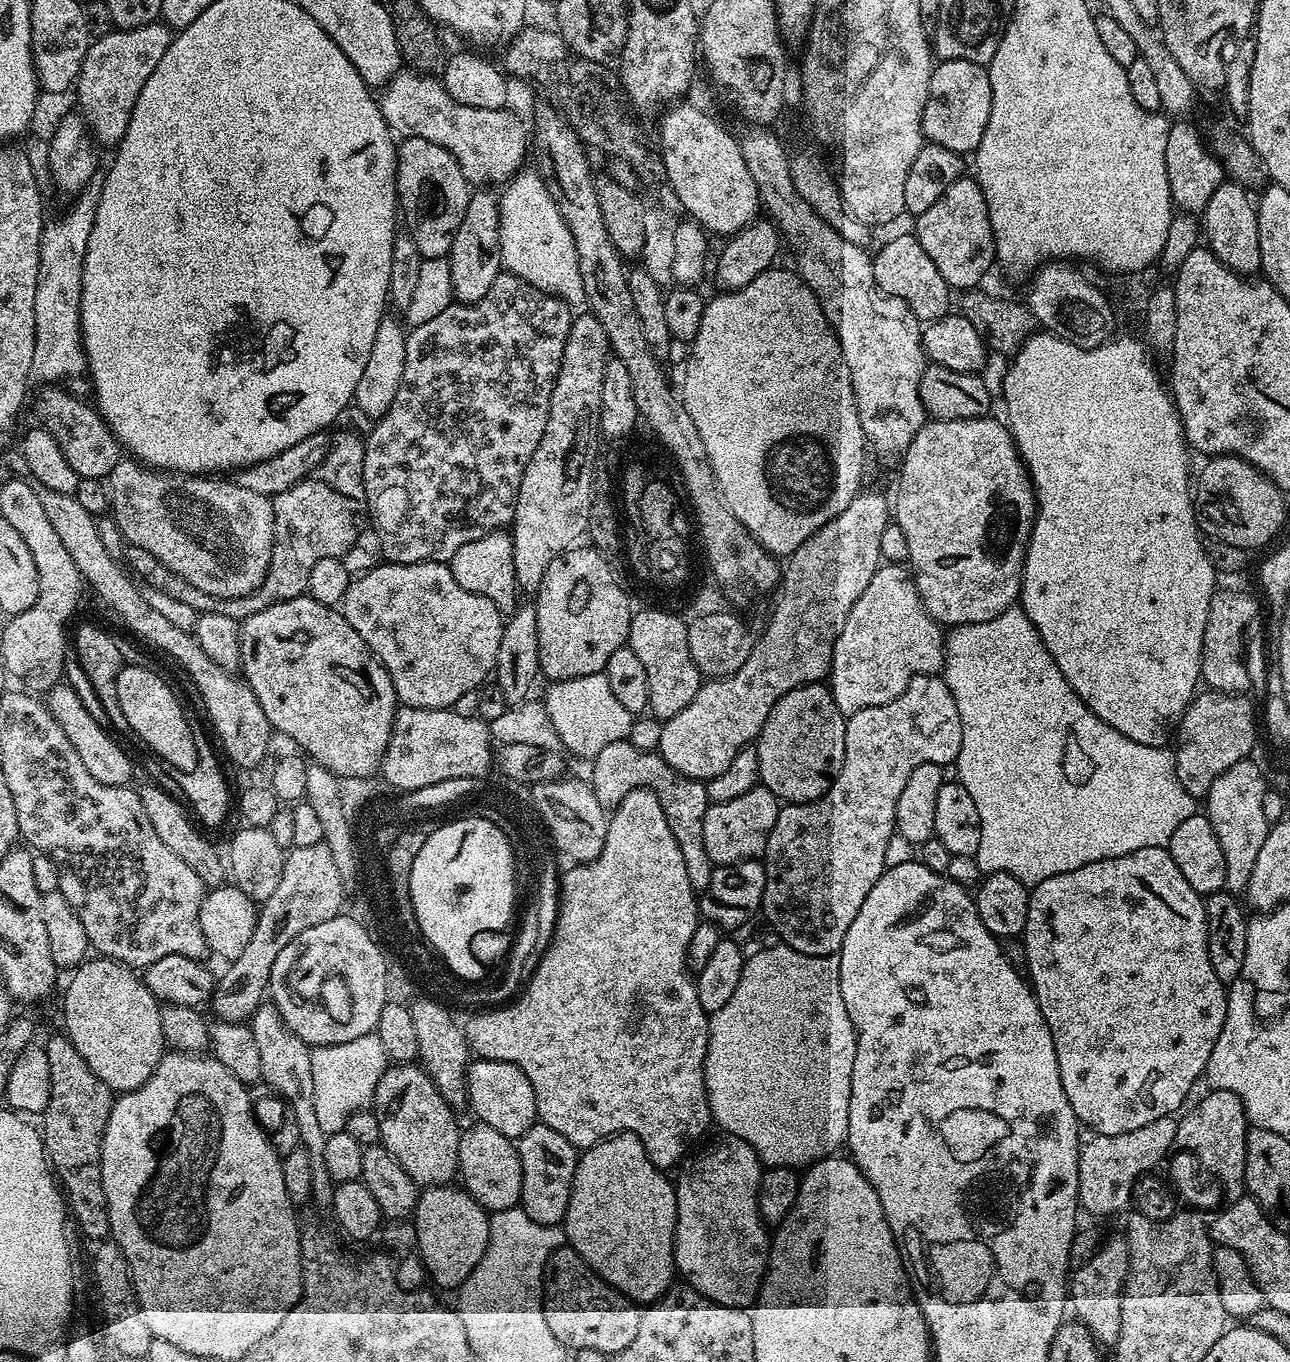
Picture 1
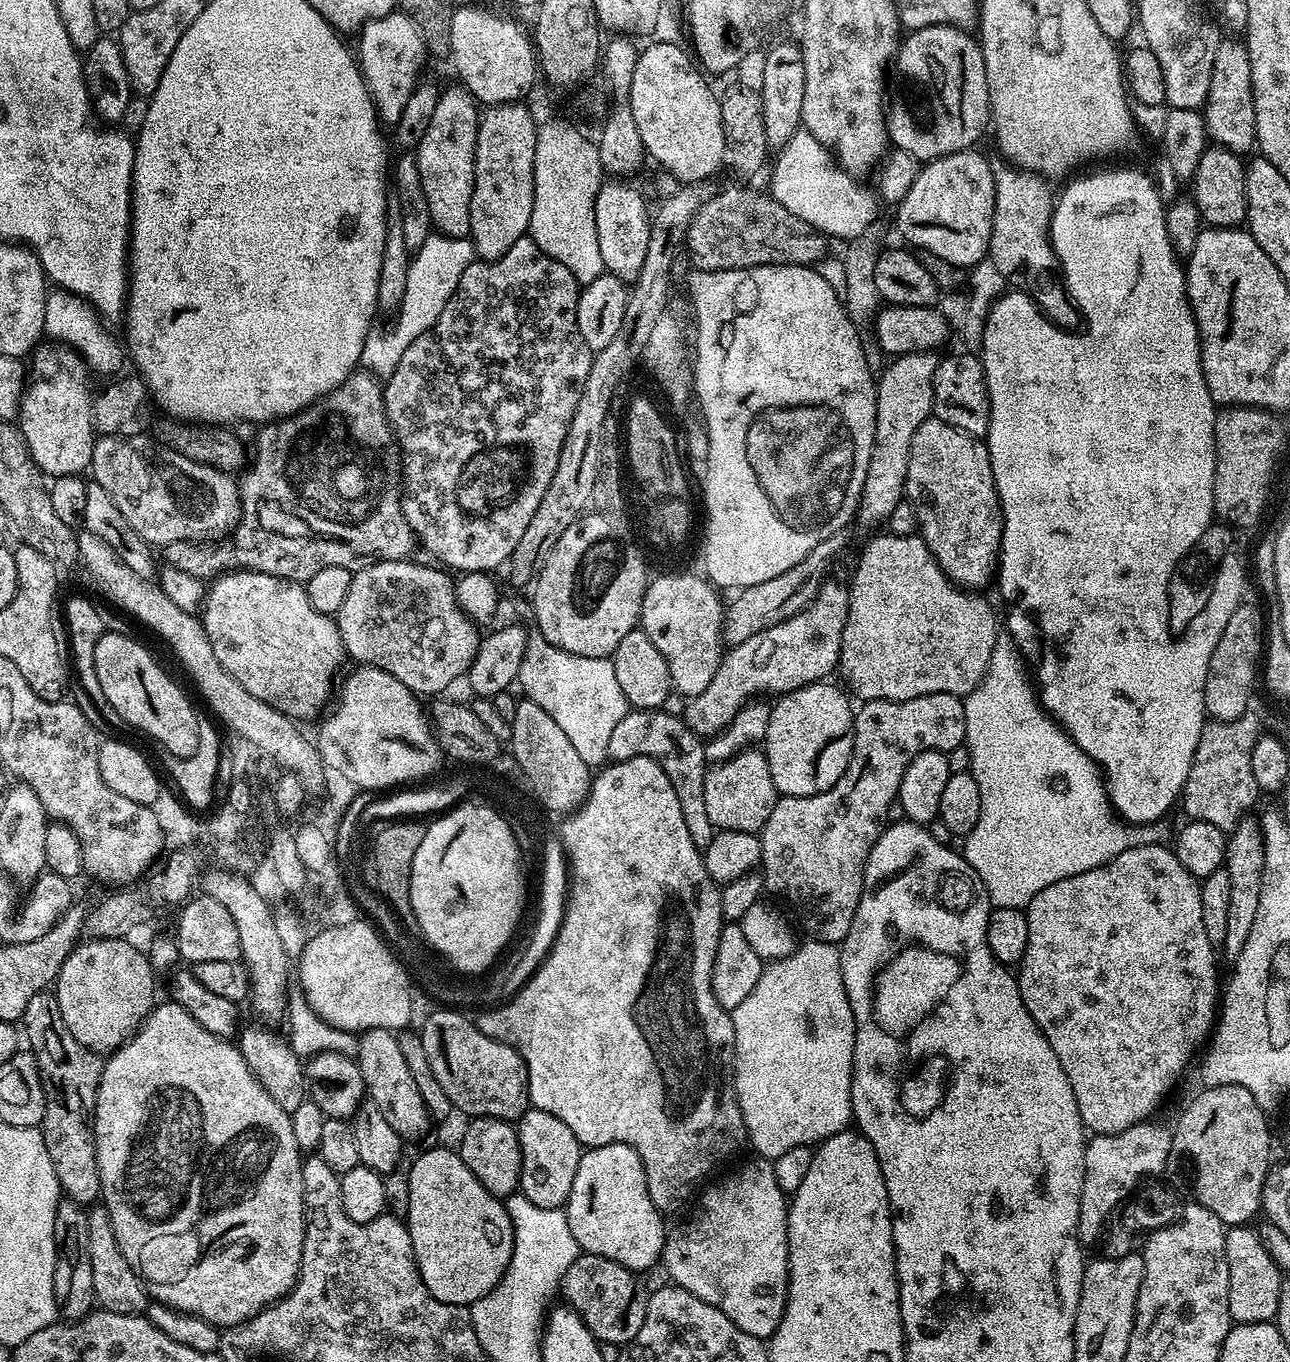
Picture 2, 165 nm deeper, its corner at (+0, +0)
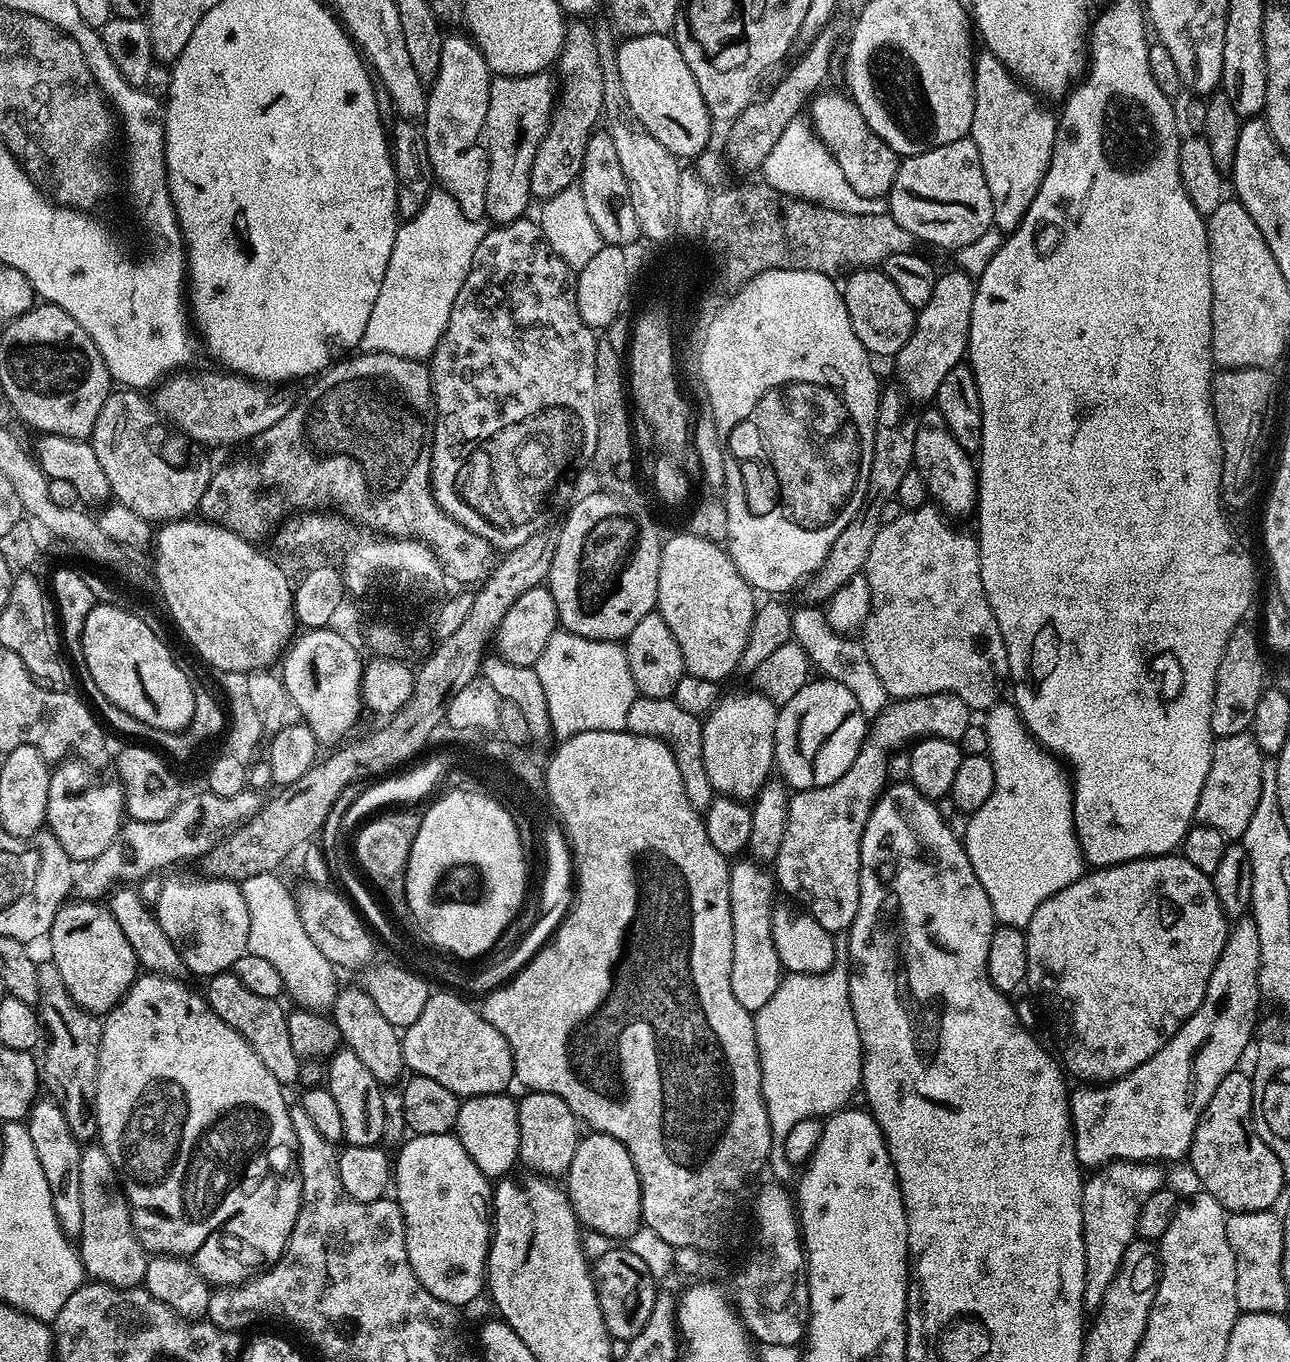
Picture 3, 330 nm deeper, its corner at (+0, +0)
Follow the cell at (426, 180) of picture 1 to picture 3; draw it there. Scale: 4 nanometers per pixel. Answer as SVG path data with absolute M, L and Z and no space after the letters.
M464 34L445 35L437 76L427 89L428 105L424 108L422 127L435 183L458 202L458 210L471 220L485 219L488 153L482 141L492 78L478 45Z

